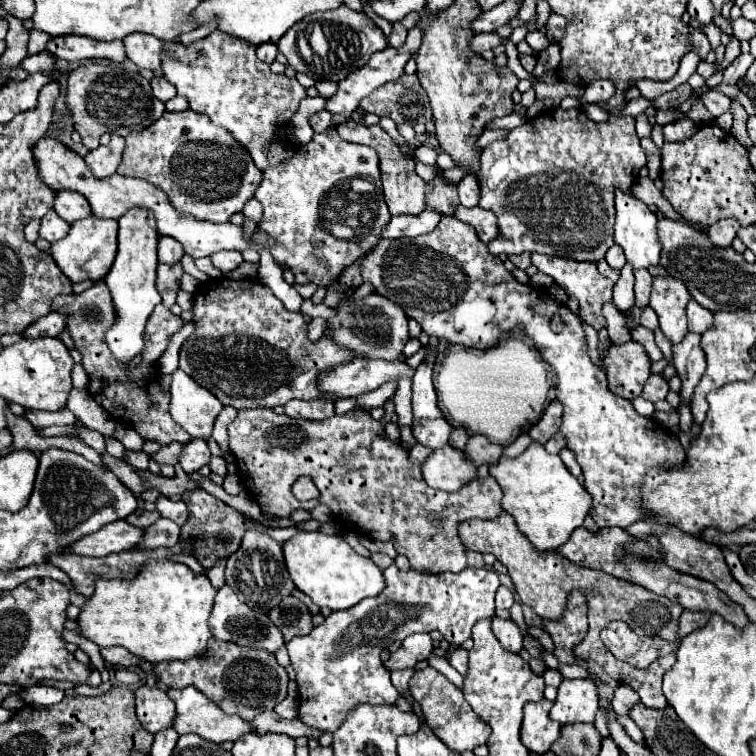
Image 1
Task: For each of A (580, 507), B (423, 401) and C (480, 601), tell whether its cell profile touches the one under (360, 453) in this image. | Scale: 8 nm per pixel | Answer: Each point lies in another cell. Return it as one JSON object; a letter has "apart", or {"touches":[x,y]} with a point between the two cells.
{"A":{"touches":[500,489]},"B":"apart","C":{"touches":[438,573]}}

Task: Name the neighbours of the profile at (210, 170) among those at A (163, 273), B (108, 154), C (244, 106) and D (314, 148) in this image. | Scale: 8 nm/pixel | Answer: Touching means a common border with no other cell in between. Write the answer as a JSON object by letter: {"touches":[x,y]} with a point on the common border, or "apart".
{"A":"apart","B":{"touches":[121,155]},"C":{"touches":[230,135]},"D":{"touches":[260,183]}}

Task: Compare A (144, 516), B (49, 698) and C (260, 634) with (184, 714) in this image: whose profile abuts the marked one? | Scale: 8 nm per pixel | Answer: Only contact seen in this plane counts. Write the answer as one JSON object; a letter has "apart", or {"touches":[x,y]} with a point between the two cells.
{"A":"apart","B":"apart","C":"apart"}

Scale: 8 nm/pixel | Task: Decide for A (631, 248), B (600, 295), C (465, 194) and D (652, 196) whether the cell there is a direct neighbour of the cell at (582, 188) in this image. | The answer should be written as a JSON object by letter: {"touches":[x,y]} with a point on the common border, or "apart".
{"A":{"touches":[615,209]},"B":{"touches":[563,257]},"C":{"touches":[479,189]},"D":{"touches":[634,184]}}

